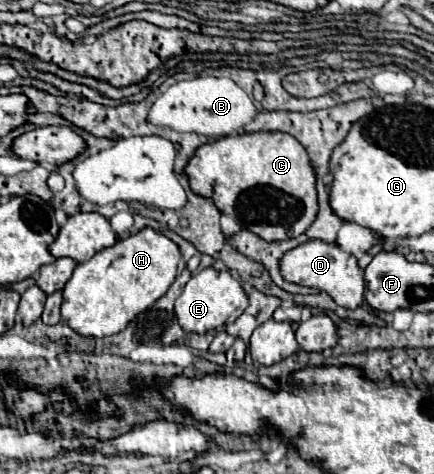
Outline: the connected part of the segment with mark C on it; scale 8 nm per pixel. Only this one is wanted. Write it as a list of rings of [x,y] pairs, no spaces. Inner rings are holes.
[[[246,133],[228,135],[196,149],[184,173],[190,189],[216,203],[222,215],[236,219],[250,229],[258,223],[280,225],[288,235],[302,235],[318,215],[316,177],[306,149],[286,133]]]

